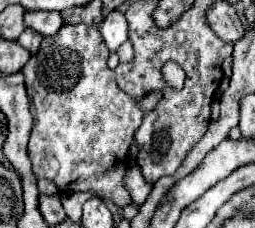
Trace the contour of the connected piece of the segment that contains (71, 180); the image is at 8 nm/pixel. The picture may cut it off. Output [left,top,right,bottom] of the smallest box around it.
[23,24,161,208]

